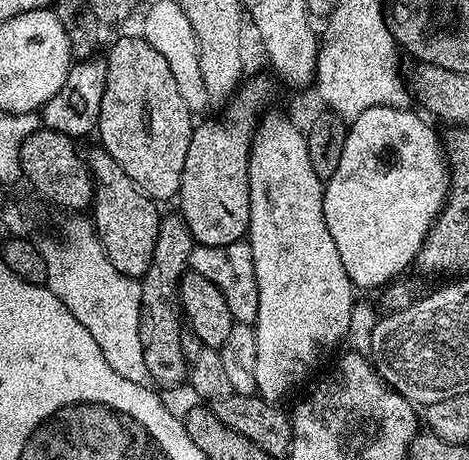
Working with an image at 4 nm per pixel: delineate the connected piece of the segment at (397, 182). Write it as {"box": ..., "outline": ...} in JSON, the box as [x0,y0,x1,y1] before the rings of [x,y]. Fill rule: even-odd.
{"box":[323,106,449,290],"outline":[[[373,106],[350,121],[341,163],[337,165],[333,178],[323,185],[325,226],[329,226],[329,234],[333,234],[333,243],[337,245],[337,254],[341,254],[345,274],[349,274],[356,289],[379,290],[402,277],[399,275],[414,265],[439,211],[447,203],[449,169],[440,133],[435,133],[418,111],[411,111]]]}

